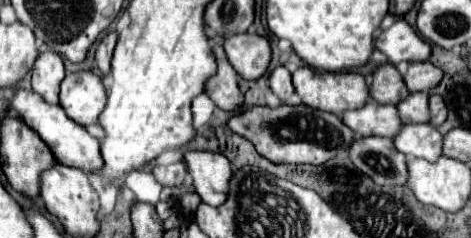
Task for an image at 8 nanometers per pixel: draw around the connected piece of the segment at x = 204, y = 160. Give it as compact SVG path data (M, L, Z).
M186 149L184 163L192 177L192 187L208 205L220 205L228 195L228 175L232 175L228 159L218 151Z

